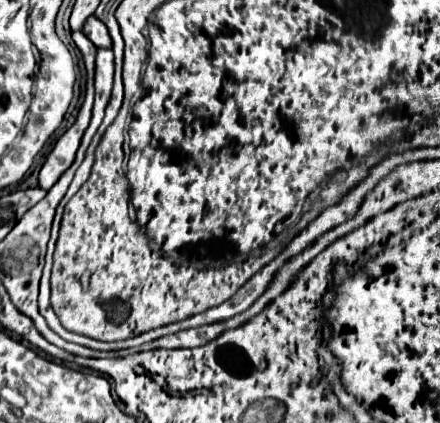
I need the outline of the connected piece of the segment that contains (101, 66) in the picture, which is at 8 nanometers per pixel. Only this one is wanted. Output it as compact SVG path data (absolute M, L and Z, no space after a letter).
M98 50L98 56L96 56L96 100L94 100L90 126L88 126L82 142L90 142L90 138L94 136L94 132L98 130L98 126L104 118L104 108L110 100L112 78L114 78L114 52L112 50Z

